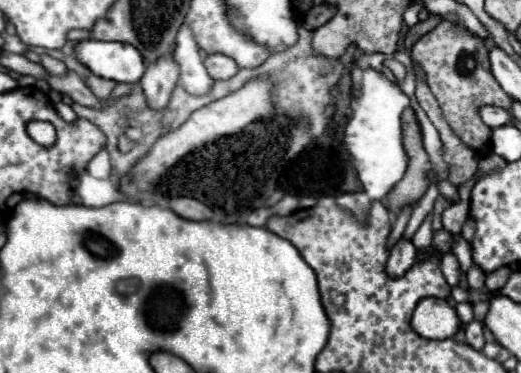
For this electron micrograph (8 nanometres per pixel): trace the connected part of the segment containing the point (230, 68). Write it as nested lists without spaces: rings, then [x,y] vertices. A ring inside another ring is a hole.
[[[211,54],[205,58],[205,68],[213,80],[229,80],[239,72],[239,66],[233,58],[225,54]]]

